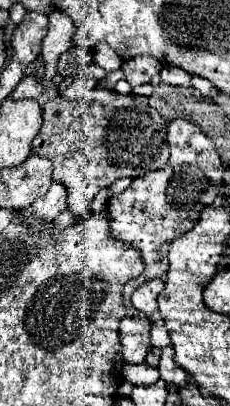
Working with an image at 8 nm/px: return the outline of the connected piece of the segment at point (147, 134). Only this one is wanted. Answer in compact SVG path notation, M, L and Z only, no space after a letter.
M94 90L74 102L60 96L48 100L44 106L44 124L32 147L35 154L52 162L52 180L66 186L68 210L78 220L88 216L88 206L102 188L124 176L136 178L160 170L170 158L166 122L158 110L132 100L124 102L124 98L114 100L112 96L96 100L94 106Z

